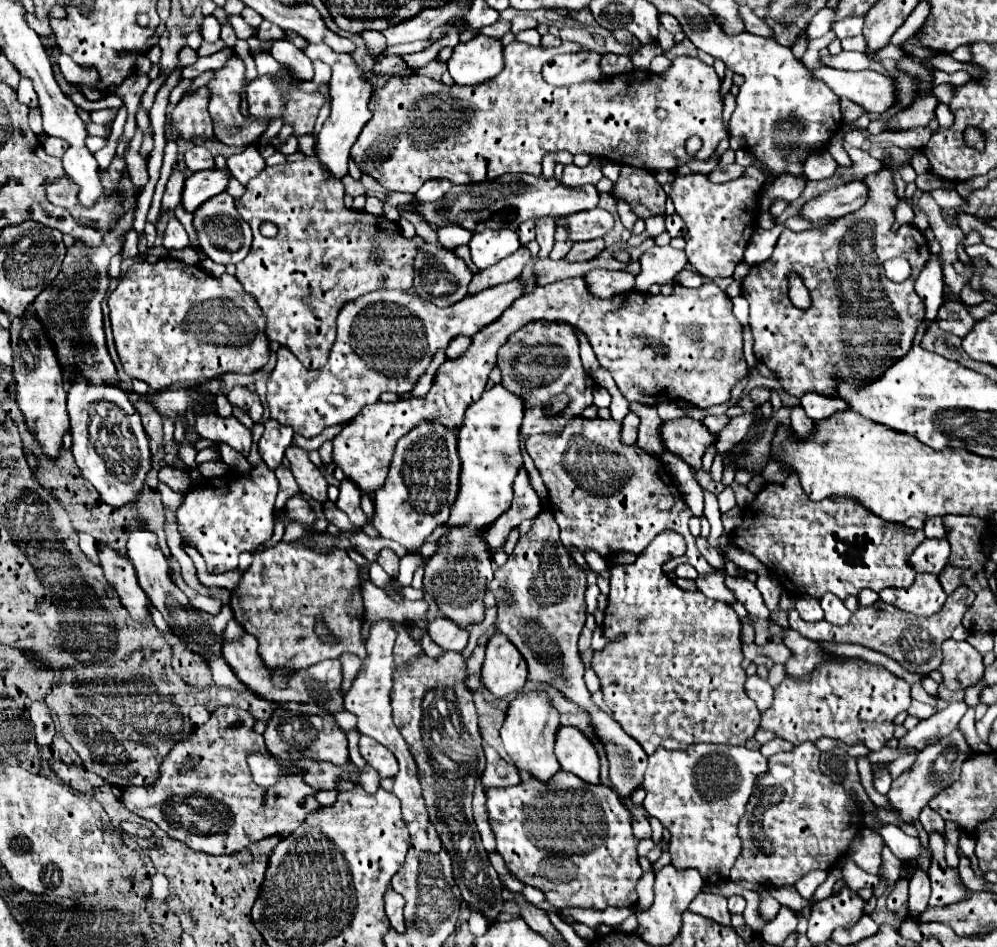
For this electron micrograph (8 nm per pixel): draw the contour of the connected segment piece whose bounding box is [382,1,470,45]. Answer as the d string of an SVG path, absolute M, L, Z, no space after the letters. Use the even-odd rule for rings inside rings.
M448 3L442 9L422 9L414 19L406 19L402 23L386 27L382 33L388 41L388 45L398 43L410 43L416 39L428 39L430 33L450 21L452 15L468 15L470 5L464 3Z

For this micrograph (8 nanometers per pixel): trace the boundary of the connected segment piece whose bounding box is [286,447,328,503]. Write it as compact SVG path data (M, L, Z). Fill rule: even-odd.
M288 447L286 449L286 457L290 461L290 471L294 473L296 477L296 483L300 487L302 493L310 495L312 499L324 503L328 497L326 497L326 479L322 477L320 469L316 465L310 463L308 459L308 453L302 451L300 447Z

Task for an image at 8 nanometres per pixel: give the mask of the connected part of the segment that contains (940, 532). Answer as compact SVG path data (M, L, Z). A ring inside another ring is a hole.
M940 517L926 519L926 523L924 523L924 533L926 533L926 537L934 537L934 539L946 537L946 531L944 531L944 525L942 525L942 519L940 519Z

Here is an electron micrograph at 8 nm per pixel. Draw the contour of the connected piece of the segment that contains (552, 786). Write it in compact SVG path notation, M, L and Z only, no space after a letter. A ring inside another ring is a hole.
M558 771L552 783L536 783L526 779L516 787L492 789L486 793L490 827L496 835L496 849L506 861L508 871L526 885L540 889L546 901L558 909L606 909L606 907L632 907L636 905L636 881L642 875L638 865L638 843L634 835L632 813L622 805L622 799L606 785L588 785L576 775Z

